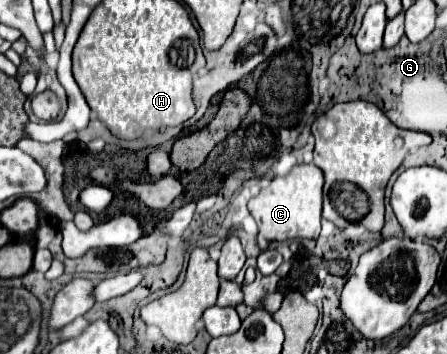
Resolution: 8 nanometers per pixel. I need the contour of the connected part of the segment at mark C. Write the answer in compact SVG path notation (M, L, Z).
M295 165L285 177L275 177L257 197L249 201L249 211L259 225L259 247L267 249L273 241L317 239L321 230L321 189L323 173L315 165Z

